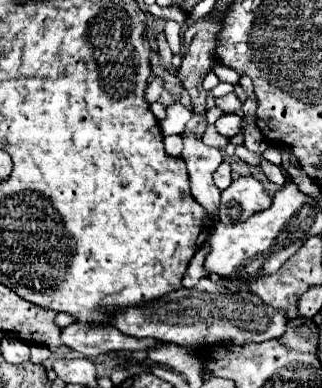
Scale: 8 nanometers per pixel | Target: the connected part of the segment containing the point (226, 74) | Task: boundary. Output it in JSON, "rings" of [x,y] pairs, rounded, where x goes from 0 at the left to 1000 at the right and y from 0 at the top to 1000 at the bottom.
{"rings":[[[668,157],[668,162],[661,162],[661,178],[655,178],[655,183],[680,193],[680,209],[705,209],[705,214],[724,214],[724,219],[742,209],[742,193],[736,193],[724,178],[711,178],[711,173],[686,168],[680,157]]]}

